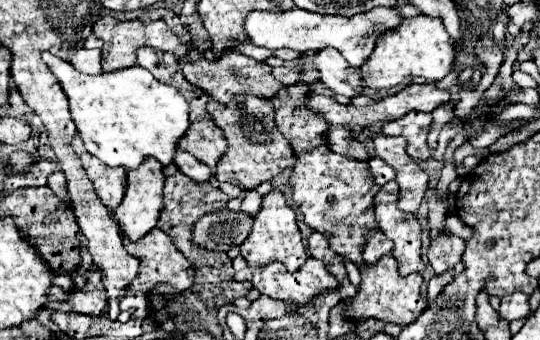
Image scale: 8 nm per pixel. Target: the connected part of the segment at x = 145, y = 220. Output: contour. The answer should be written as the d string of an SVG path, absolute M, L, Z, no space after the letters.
M146 160L140 168L128 172L128 184L126 184L126 196L122 204L114 210L114 218L120 226L120 236L128 240L138 240L140 236L146 236L158 222L160 212L164 210L164 198L162 198L162 188L164 188L164 174L162 174L162 164L158 160Z

